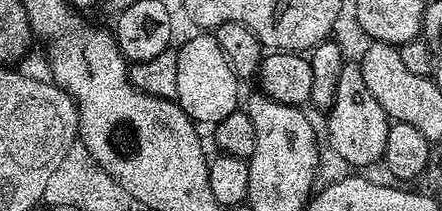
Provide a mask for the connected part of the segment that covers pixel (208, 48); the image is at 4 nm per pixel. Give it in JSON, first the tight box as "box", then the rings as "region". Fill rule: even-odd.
{"box":[177,32,240,124],"region":[[[195,32],[178,51],[177,101],[192,122],[216,124],[240,109],[240,79],[236,78],[233,68],[229,68],[229,60],[225,60],[225,52],[221,52],[221,44],[217,44],[214,33]]]}

